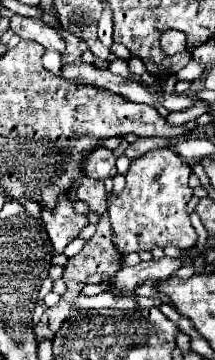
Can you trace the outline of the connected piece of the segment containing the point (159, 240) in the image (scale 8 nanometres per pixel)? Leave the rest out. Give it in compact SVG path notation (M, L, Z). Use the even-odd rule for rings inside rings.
M171 148L151 150L131 162L125 190L119 196L107 194L113 232L125 244L123 254L149 252L151 246L165 248L167 244L187 250L197 244L197 232L187 214L187 204L193 196L193 190L187 184L189 174L191 168Z

